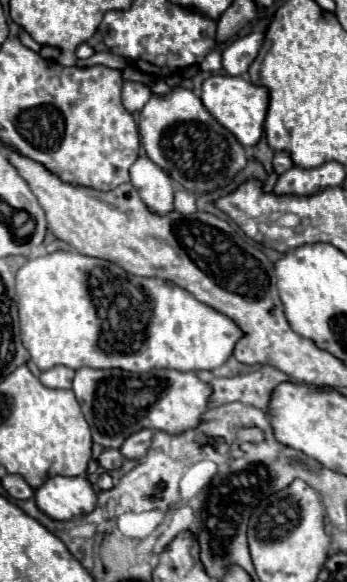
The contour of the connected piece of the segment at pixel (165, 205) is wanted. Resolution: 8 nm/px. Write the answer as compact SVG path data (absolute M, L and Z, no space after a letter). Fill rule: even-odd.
M140 156L130 168L130 182L140 192L146 206L158 214L168 214L174 206L174 182L150 158Z

